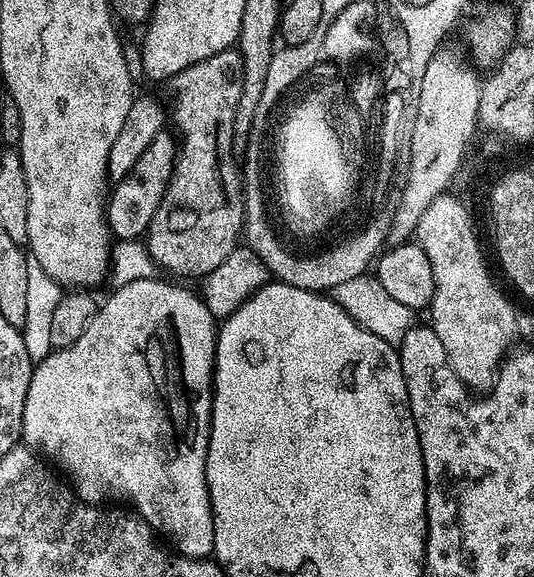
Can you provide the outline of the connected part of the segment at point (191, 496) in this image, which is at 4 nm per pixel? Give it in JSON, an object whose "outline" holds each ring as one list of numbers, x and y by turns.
{"outline":[[158,278,130,281,127,286,115,288,112,291,113,295,105,303,103,300,97,306,96,315,86,325,86,333,82,333,78,341,74,341,68,347,53,350,51,352,53,355,46,356,41,363,39,360,33,366,26,393,26,409,22,413,20,434,27,446,43,456,45,460,55,464,67,476,79,499,93,505,108,505,111,504,108,503,111,499,128,498,133,503,131,506,135,514,145,519,153,531,159,533,165,540,168,538,167,542,179,554,191,559,207,559,214,549,214,521,210,518,208,505,206,453,212,428,212,370,216,367,218,323,195,290,192,292,180,287,167,287]]}

